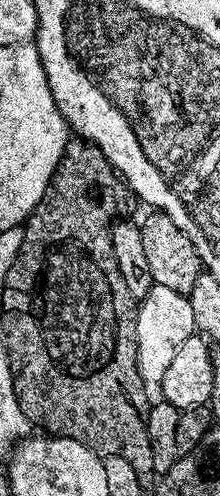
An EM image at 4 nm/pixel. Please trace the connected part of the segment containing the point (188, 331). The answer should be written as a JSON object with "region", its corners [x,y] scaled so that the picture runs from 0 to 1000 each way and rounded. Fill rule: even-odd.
{"region":[[[691,577],[673,595],[623,617],[618,643],[618,716],[627,718],[627,752],[650,770],[732,770],[745,748],[764,748],[764,732],[782,732],[800,708],[855,685],[886,677],[873,611],[841,591],[805,591],[768,579]]]}

